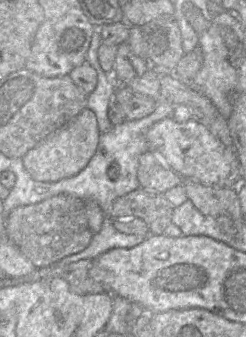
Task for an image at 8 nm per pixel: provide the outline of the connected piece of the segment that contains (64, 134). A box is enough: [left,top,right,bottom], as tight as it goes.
[22,108,100,182]

